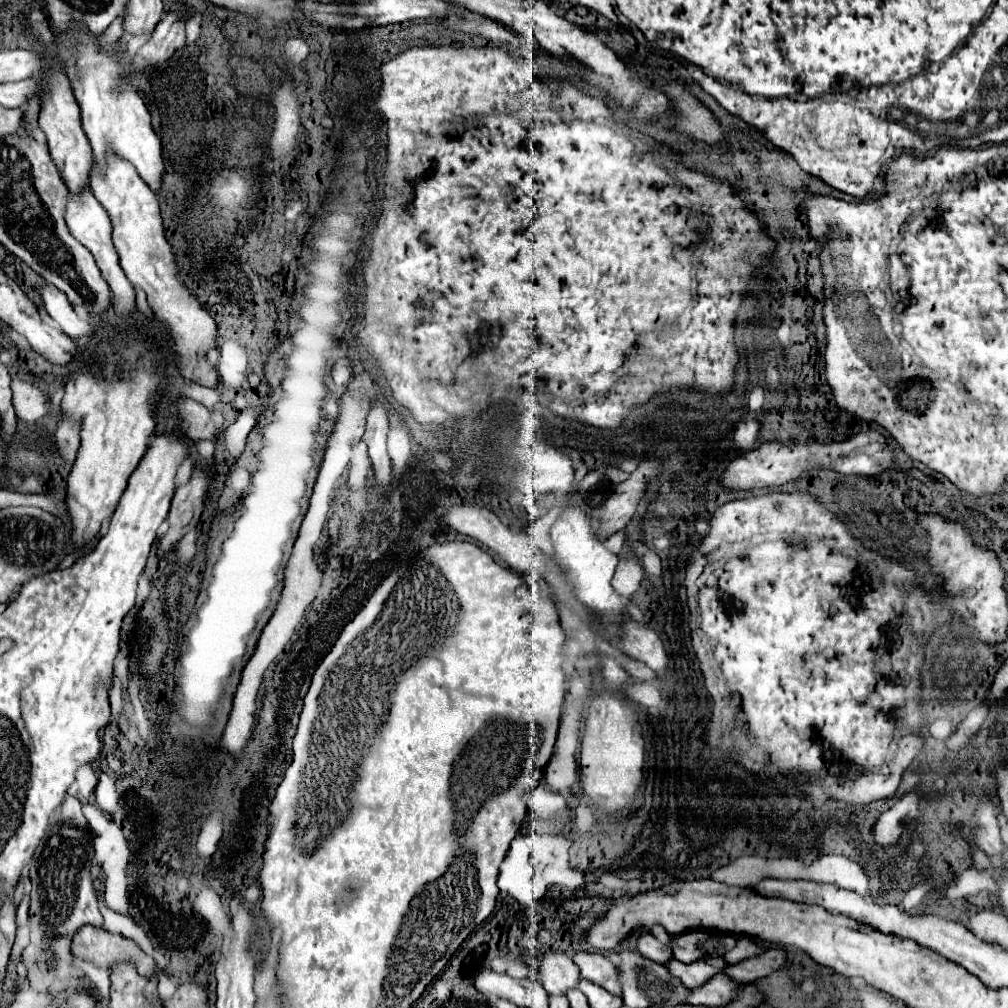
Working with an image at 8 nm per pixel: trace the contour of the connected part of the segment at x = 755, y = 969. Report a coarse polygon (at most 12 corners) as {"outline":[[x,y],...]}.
{"outline":[[783,949],[727,965],[735,983],[753,983],[785,963]]}

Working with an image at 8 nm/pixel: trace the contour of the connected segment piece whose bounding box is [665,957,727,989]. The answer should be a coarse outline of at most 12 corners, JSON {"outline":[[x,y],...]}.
{"outline":[[721,957],[695,963],[667,961],[687,989],[703,985],[727,963]]}

